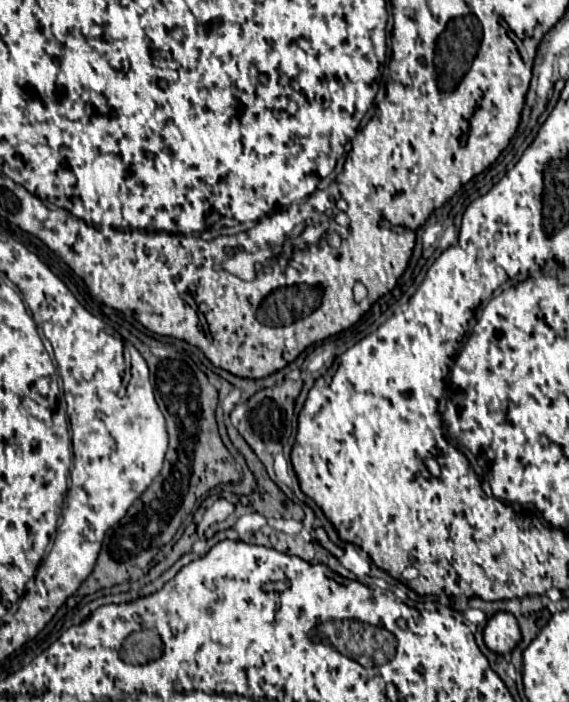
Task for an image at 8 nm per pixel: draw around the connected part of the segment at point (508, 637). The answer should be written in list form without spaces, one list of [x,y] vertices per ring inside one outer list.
[[[496,612],[484,628],[484,644],[498,654],[508,654],[520,642],[518,622],[510,612]]]

